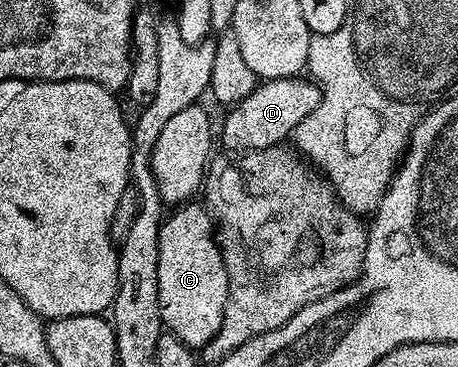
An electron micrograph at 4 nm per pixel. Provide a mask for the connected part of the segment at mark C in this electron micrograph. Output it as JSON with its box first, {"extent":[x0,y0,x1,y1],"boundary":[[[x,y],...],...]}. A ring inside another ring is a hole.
{"extent":[159,201,228,347],"boundary":[[[190,201],[170,210],[164,216],[159,233],[159,313],[162,328],[179,337],[179,341],[188,347],[204,347],[223,325],[227,291],[228,273],[215,238],[215,222],[209,208],[200,202]]]}

